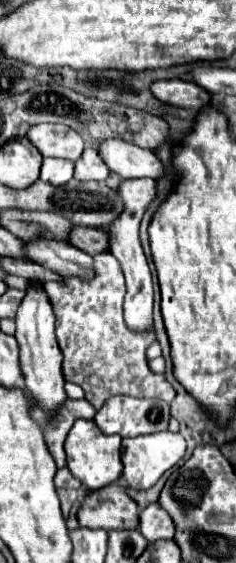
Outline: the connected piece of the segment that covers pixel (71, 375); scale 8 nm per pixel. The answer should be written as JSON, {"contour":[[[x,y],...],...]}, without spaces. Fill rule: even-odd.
{"contour":[[[99,252],[93,256],[95,262],[95,276],[91,280],[79,278],[79,276],[65,276],[61,282],[47,282],[47,292],[53,300],[53,312],[55,312],[55,334],[59,348],[63,352],[63,374],[65,380],[79,384],[85,390],[85,400],[89,400],[97,410],[103,406],[103,402],[117,394],[137,396],[137,398],[161,398],[165,402],[173,402],[175,388],[165,380],[163,374],[155,374],[149,368],[147,360],[147,348],[157,340],[155,330],[135,332],[125,324],[123,318],[123,300],[127,292],[125,276],[121,270],[119,260],[111,252]]]}

